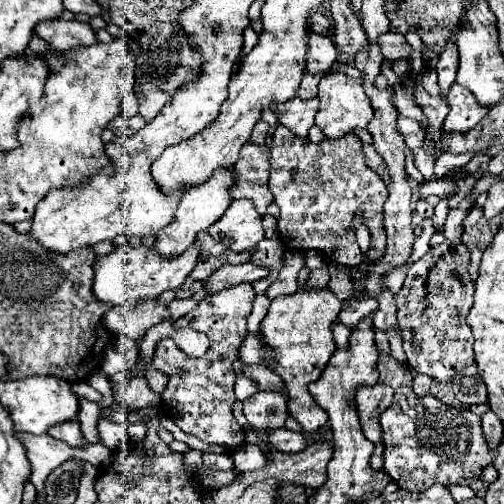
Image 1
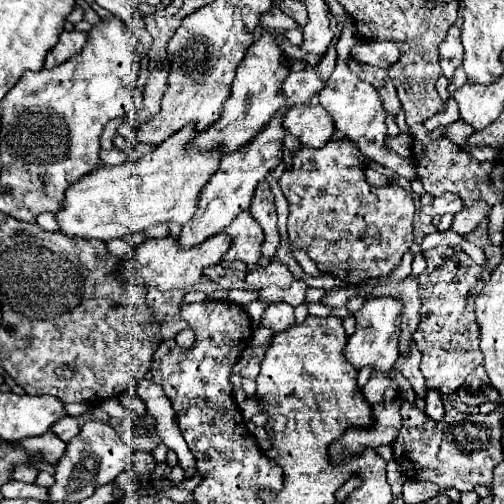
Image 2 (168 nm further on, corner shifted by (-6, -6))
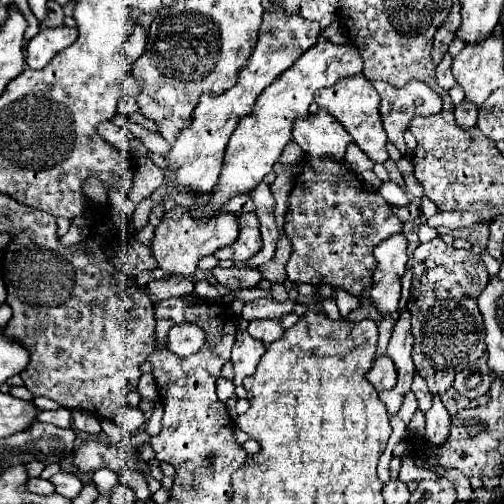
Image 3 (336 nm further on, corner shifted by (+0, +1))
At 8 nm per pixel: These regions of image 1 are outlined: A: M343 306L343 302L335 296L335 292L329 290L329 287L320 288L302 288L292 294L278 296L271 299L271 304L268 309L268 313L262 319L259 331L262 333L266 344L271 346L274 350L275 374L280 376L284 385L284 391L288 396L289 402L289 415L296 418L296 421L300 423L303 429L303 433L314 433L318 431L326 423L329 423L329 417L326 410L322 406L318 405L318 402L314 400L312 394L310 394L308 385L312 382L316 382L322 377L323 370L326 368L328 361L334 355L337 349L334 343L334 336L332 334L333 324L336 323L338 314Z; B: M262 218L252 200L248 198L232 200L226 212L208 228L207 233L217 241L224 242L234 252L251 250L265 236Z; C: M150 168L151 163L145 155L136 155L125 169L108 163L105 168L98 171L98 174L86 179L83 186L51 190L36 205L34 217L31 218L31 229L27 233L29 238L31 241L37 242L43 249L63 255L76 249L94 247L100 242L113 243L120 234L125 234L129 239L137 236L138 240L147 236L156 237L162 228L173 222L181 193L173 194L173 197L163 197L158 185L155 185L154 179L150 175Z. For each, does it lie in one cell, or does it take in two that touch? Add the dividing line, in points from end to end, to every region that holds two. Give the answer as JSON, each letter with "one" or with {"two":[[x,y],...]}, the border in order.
{"A":"one","B":"one","C":"one"}

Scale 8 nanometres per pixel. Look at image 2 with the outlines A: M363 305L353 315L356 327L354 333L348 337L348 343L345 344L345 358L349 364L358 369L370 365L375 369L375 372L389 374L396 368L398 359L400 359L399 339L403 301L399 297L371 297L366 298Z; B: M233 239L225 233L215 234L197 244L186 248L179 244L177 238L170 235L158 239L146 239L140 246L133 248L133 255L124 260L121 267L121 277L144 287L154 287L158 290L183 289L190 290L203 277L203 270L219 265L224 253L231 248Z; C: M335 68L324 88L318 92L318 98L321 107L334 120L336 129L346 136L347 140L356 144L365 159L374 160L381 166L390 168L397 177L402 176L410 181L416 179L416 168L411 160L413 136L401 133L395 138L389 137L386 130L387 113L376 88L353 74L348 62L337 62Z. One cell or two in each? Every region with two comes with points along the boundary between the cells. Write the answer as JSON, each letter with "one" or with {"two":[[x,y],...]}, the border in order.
{"A":"one","B":"one","C":{"two":[[388,136],[385,143],[400,155],[410,159]]}}

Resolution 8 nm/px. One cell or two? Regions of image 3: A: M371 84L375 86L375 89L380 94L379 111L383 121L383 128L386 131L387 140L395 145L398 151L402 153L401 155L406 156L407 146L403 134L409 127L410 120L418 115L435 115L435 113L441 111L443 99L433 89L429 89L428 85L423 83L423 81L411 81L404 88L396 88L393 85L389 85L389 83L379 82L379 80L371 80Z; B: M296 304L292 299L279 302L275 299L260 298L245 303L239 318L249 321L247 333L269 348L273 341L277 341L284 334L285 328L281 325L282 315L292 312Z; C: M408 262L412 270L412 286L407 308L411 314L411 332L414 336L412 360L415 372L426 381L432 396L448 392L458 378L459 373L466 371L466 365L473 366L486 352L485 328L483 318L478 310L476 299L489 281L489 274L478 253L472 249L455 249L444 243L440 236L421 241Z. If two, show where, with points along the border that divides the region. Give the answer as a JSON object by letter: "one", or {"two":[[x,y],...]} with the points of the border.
{"A":"one","B":{"two":[[280,318],[258,318],[249,322]]},"C":"one"}

